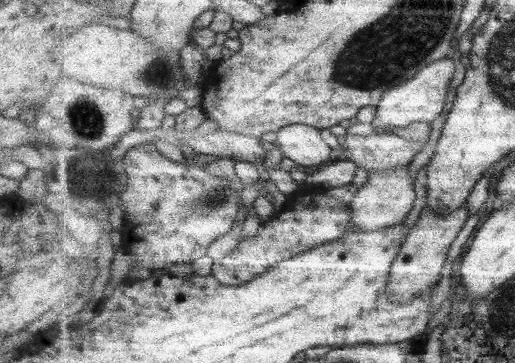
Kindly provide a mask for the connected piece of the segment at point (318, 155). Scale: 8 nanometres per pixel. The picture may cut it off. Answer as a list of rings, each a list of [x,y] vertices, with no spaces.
[[[293,124],[278,133],[278,145],[284,157],[302,166],[326,166],[336,160],[337,151],[322,138],[322,129]]]

